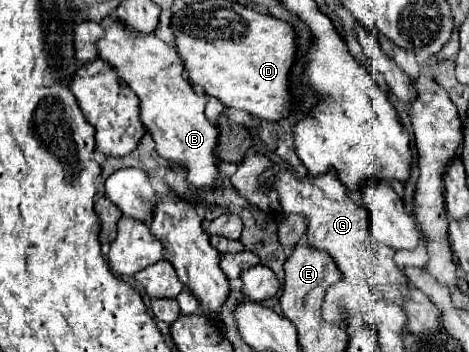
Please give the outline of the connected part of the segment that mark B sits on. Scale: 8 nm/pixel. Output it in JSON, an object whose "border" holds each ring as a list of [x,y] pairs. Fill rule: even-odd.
{"border":[[[119,21],[105,27],[105,37],[97,47],[101,59],[113,65],[117,75],[141,99],[141,119],[155,139],[157,153],[171,163],[183,165],[189,185],[215,191],[219,187],[219,157],[215,155],[219,131],[205,117],[205,97],[183,75],[183,59],[155,35],[135,37]]]}

